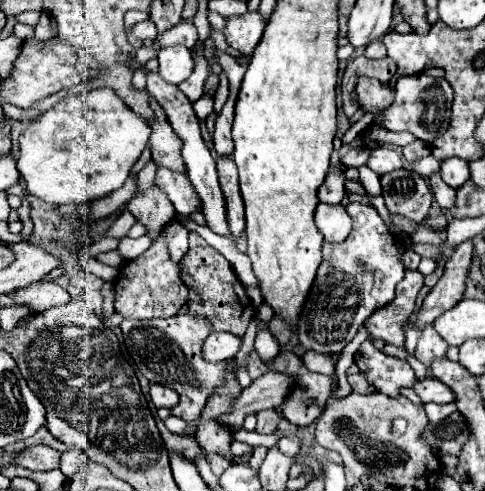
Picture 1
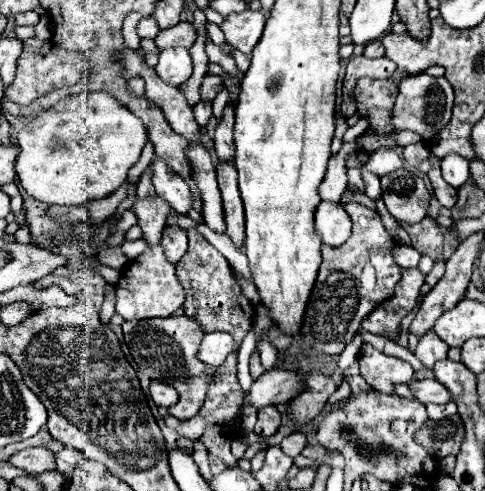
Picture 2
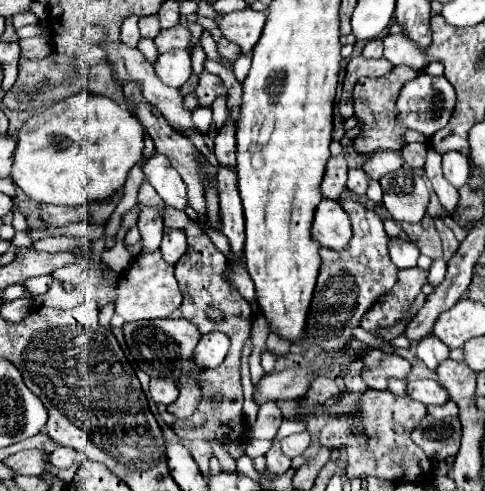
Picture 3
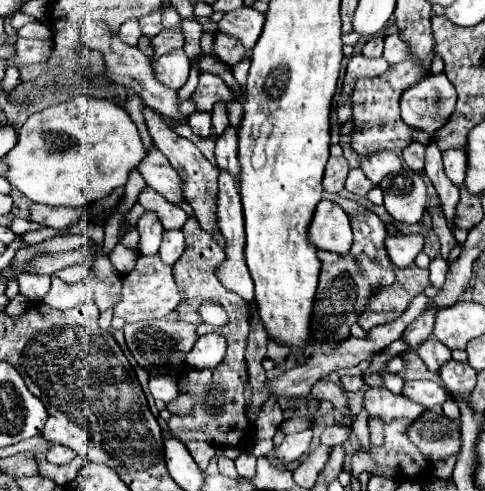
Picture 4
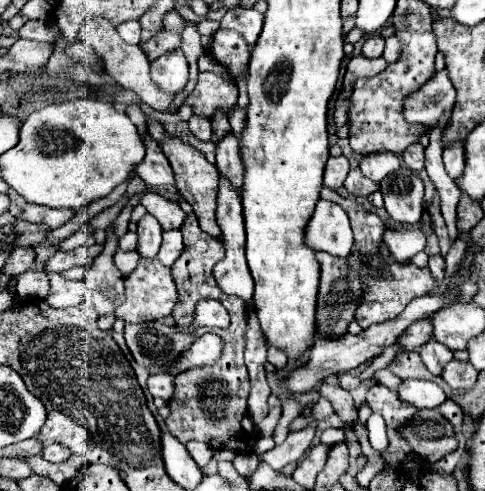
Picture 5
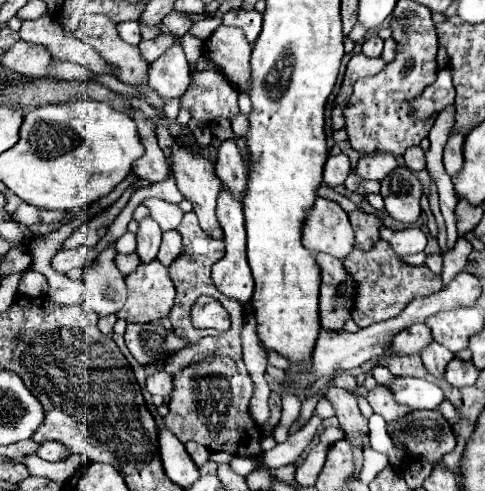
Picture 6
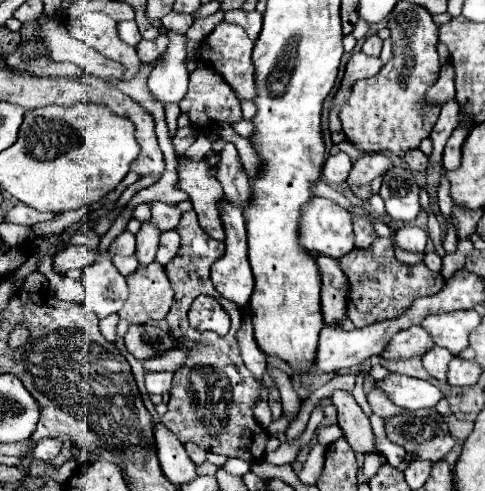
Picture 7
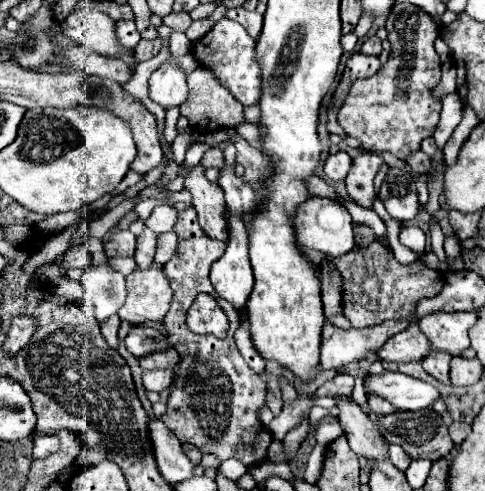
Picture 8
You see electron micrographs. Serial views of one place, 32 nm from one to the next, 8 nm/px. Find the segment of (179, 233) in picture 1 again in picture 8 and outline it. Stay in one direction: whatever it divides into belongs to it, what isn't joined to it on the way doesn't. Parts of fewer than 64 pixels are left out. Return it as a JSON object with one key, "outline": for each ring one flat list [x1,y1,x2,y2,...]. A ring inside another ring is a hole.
{"outline":[[166,232,166,234,158,234,156,236,156,264,166,264,172,258,172,252,176,252,176,234,174,232]]}

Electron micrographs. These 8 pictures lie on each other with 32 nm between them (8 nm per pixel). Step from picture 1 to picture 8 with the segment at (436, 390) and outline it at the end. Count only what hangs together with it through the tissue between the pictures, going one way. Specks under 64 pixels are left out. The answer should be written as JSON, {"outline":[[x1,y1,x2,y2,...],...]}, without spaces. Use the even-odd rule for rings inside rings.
{"outline":[[384,370,382,374,366,374,364,376,366,394,374,394,378,398,388,400,396,410,422,410,430,408,430,404,440,398,432,384,410,378,400,372]]}

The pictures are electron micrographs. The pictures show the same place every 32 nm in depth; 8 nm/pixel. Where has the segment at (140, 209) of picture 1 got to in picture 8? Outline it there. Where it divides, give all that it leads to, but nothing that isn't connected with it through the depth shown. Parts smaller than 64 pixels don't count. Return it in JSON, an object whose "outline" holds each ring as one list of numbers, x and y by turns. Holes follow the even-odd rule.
{"outline":[[146,228,142,232,142,236,138,238,138,244,136,244,134,260,136,260,138,268,148,270,154,264,154,250,156,250,156,234]]}

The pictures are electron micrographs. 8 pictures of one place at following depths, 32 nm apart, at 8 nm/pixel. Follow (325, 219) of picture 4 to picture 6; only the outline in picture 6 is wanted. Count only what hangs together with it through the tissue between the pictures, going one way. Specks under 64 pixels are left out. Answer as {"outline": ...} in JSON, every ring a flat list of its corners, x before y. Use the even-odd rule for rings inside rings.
{"outline":[[316,198,306,210,302,244,310,252,326,252,336,258,348,256,354,248,354,232,348,214,332,200]]}

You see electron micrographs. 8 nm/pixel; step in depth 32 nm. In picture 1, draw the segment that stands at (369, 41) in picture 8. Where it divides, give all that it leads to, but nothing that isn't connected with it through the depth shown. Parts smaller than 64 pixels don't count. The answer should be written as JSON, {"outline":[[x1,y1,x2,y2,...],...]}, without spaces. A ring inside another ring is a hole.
{"outline":[[374,40,372,44,368,44,364,56,366,56,366,58,384,58,384,56,386,56,386,48,384,48,382,40]]}

